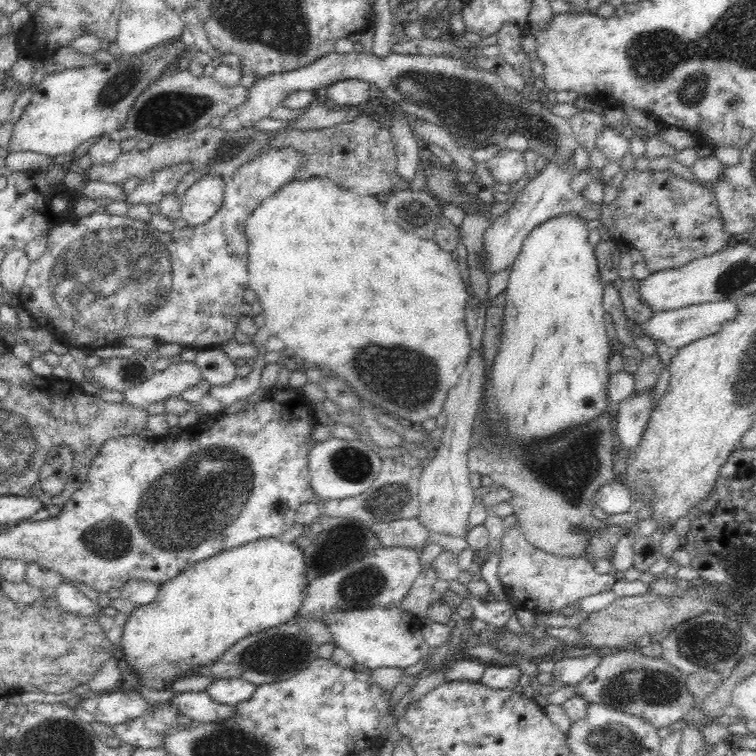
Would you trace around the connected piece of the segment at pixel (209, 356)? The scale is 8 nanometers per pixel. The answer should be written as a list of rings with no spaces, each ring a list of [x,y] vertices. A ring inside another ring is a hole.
[[[218,346],[200,349],[195,360],[202,378],[211,386],[226,386],[237,377],[233,362]]]

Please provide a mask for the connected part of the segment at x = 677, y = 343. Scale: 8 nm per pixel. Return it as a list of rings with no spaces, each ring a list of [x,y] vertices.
[[[726,300],[696,304],[676,310],[658,311],[646,322],[640,323],[636,327],[640,334],[650,338],[653,342],[665,344],[673,353],[691,342],[716,332],[724,320],[732,320],[736,316],[736,308],[734,301]]]

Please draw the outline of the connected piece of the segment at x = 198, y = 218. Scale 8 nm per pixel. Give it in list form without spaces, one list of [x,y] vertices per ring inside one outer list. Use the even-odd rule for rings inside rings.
[[[202,175],[180,196],[181,218],[188,228],[202,226],[219,210],[225,179],[220,176]]]

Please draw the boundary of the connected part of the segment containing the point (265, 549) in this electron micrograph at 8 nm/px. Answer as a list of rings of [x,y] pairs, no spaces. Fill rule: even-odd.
[[[272,536],[268,538],[259,538],[254,542],[246,542],[242,546],[236,546],[236,548],[230,548],[230,550],[223,550],[206,560],[196,562],[196,564],[187,566],[180,574],[177,574],[172,580],[163,582],[159,585],[159,591],[156,598],[150,602],[136,607],[127,617],[124,622],[123,634],[121,638],[122,652],[124,652],[124,658],[126,662],[132,668],[135,668],[135,672],[138,672],[139,676],[143,678],[142,684],[148,686],[152,690],[164,691],[165,688],[172,684],[174,680],[180,678],[182,674],[186,674],[186,668],[190,669],[192,666],[204,666],[204,664],[210,664],[214,662],[224,650],[228,650],[232,644],[236,644],[244,636],[254,634],[258,631],[263,631],[285,622],[291,621],[296,614],[304,599],[307,596],[308,577],[305,571],[305,556],[303,550],[296,546],[293,542],[284,542],[278,536]]]

